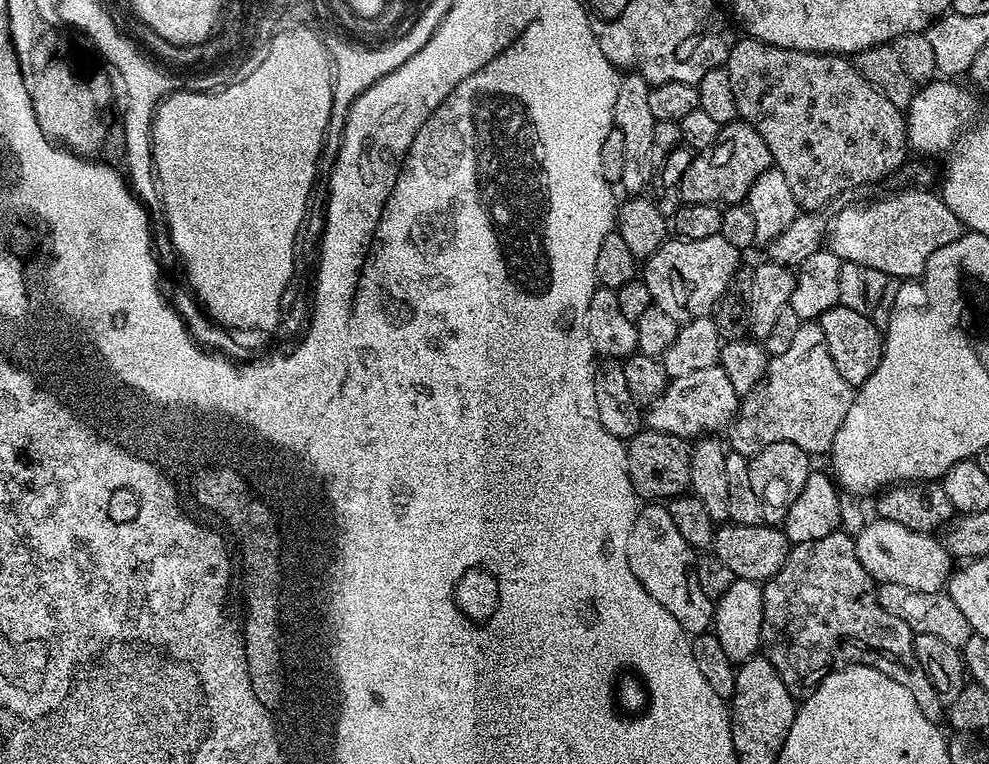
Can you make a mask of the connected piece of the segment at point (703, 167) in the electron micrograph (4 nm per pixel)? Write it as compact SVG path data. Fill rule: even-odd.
M739 118L723 125L712 147L697 151L686 174L682 174L680 198L686 204L727 206L748 199L750 186L767 168L773 167L772 155L758 130Z

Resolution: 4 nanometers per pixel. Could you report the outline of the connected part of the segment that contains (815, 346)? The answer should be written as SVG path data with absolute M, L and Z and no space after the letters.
M802 322L794 343L782 354L769 359L763 380L741 399L736 418L730 425L731 451L751 458L774 442L794 442L794 446L806 453L827 453L834 442L834 434L838 434L838 426L842 426L846 418L846 410L850 410L853 395L853 385L848 384L842 374L838 374L838 366L834 366L834 358L830 358L822 326L819 322Z

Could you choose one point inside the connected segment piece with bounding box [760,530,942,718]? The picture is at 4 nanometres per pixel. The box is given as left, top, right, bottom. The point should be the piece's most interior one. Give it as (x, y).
(821, 611)

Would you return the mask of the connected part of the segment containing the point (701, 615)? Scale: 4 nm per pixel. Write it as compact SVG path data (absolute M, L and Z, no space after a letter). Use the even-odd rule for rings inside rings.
M648 502L637 511L628 543L628 565L630 570L634 570L641 589L666 606L685 632L704 634L712 628L714 602L702 594L702 586L698 586L694 550L686 538L678 534L678 526L674 526L674 518L670 518L663 503Z

